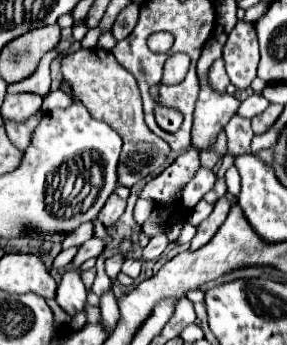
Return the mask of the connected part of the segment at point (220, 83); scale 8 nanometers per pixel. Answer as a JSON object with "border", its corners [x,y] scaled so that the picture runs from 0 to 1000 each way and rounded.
{"border":[[[763,168],[735,186],[728,214],[721,214],[721,238],[728,238],[735,261],[756,261],[756,272],[777,272],[784,255],[798,249],[798,226],[791,226],[791,209],[777,191],[777,168]]]}

